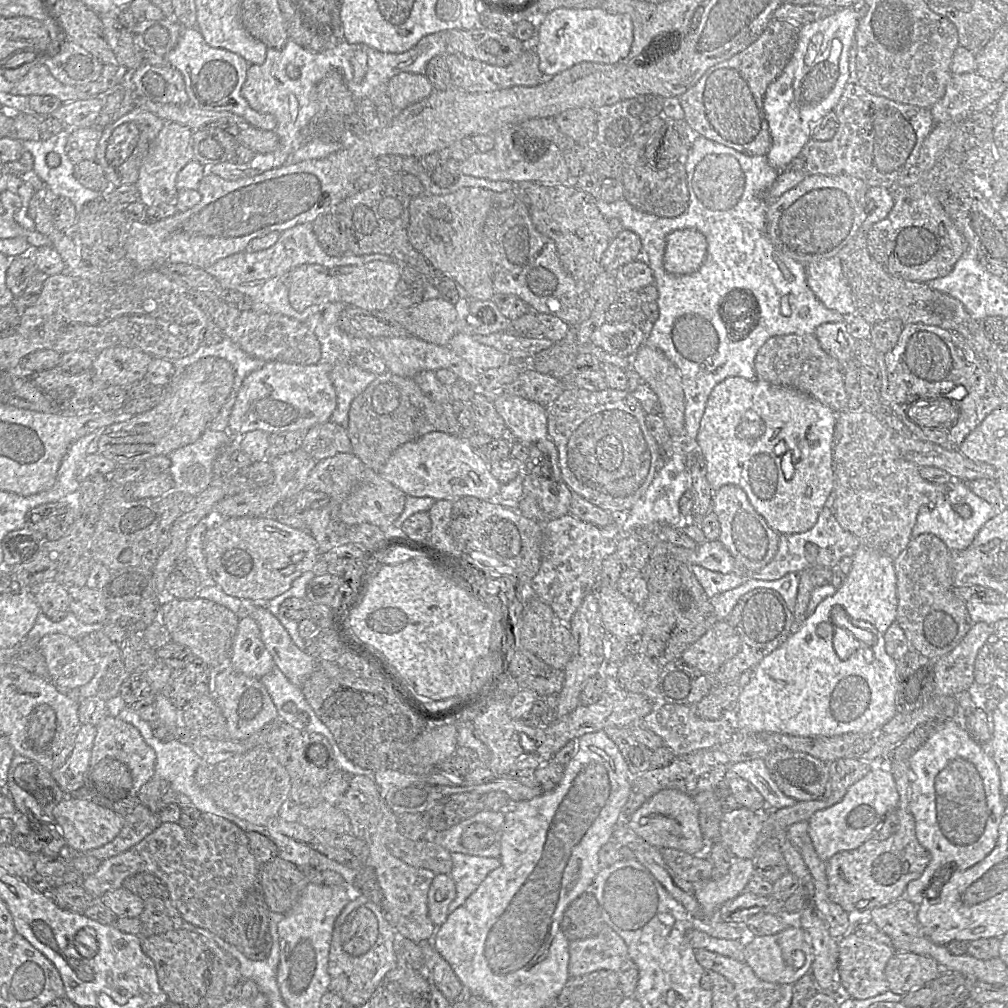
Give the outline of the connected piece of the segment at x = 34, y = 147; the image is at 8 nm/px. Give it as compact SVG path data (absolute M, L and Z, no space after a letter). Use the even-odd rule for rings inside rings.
M64 129L46 141L25 140L22 144L24 150L33 155L33 170L44 182L46 191L50 195L69 198L79 212L87 202L105 192L86 188L74 177L75 164L65 152L70 130ZM50 152L60 156L60 164L57 167L50 167L47 164L46 158Z

